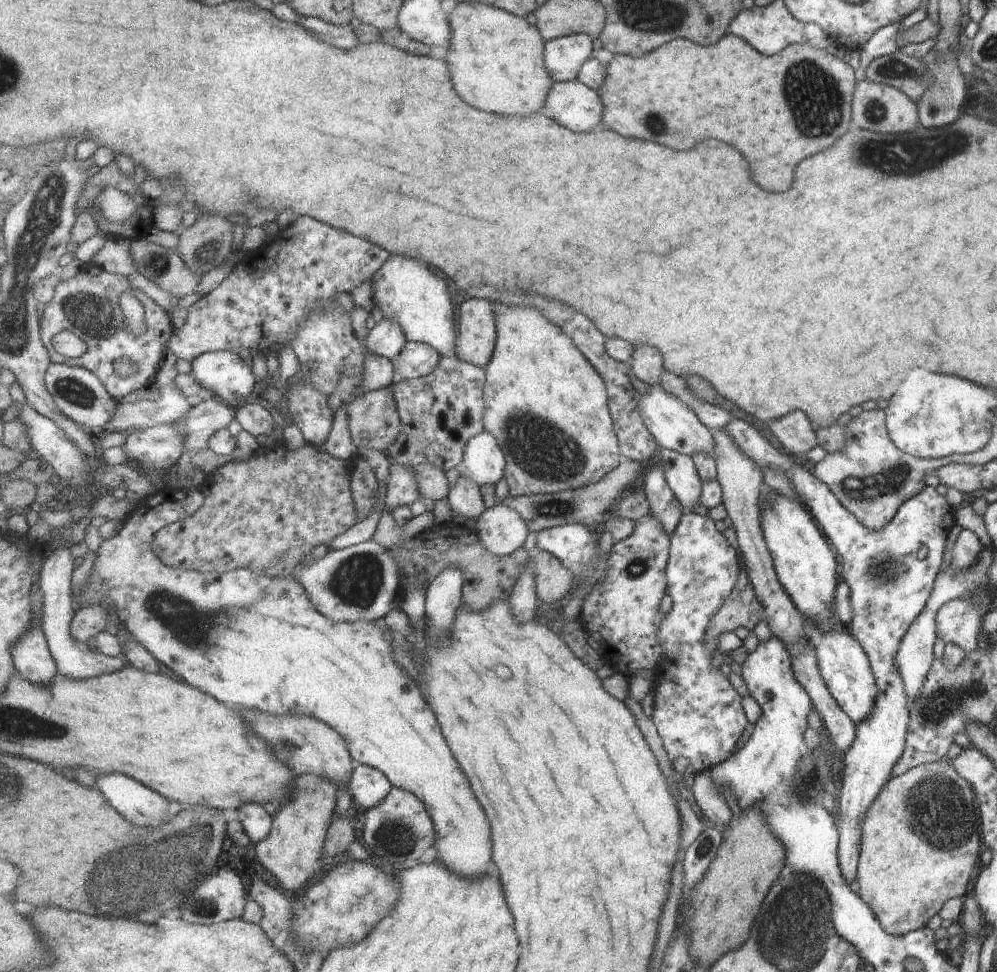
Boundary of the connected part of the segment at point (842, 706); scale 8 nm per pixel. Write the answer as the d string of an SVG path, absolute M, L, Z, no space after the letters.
M827 630L825 634L819 635L818 641L814 645L815 660L823 684L831 694L839 710L853 722L859 724L865 720L873 708L873 700L877 694L875 680L871 670L869 670L868 660L860 648L859 643L846 631L833 632Z

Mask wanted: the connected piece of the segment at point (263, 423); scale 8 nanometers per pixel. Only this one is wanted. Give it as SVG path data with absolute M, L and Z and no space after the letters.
M244 403L236 410L236 420L242 427L253 434L253 436L271 436L275 430L276 423L273 422L271 412L268 412L258 403Z

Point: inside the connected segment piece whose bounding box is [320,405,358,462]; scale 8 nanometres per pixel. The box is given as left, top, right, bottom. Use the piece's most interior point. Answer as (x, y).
(340, 444)

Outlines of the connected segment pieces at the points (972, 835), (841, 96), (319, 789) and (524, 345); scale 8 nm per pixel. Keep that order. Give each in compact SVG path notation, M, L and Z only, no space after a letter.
M946 759L914 766L903 774L890 777L879 791L879 794L875 796L875 800L871 802L871 806L867 808L865 816L863 816L861 840L858 848L858 863L856 864L859 898L871 909L885 934L893 936L893 938L905 936L908 932L925 927L927 920L934 914L938 914L939 909L947 900L952 898L961 899L964 896L963 894L965 894L965 888L967 888L967 882L969 882L969 877L973 873L973 868L975 865L979 865L975 860L981 850L979 813L971 785L955 772L955 769Z
M727 34L717 44L713 45L702 46L695 44L692 40L680 38L663 44L661 48L657 48L657 50L645 54L645 56L615 55L607 65L607 80L597 92L603 100L603 106L605 106L605 112L607 112L607 124L609 124L611 130L615 130L623 136L631 136L631 138L653 140L653 142L665 144L669 148L675 148L675 150L691 150L701 138L721 140L725 144L731 144L733 148L739 148L739 152L743 152L743 156L747 156L751 178L759 186L763 186L763 190L785 192L789 188L791 180L793 180L795 166L803 158L807 158L807 156L811 156L811 154L815 154L823 148L829 148L837 138L841 138L847 132L849 124L851 124L849 122L851 120L849 118L849 106L855 82L853 69L845 63L845 60L834 58L824 49L815 49L807 43L790 44L777 52L775 56L763 56L752 45L747 44L747 41L743 40L742 37Z
M315 774L297 775L293 800L276 810L271 816L269 836L255 845L257 860L291 895L301 892L327 869L323 864L323 848L336 810L336 787L333 782Z
M491 300L491 304L495 308L497 340L491 362L485 368L483 424L485 431L491 431L497 438L505 453L507 468L504 477L510 496L557 494L597 484L609 472L619 468L624 460L610 411L606 381L573 340L543 318L541 312L531 308L511 308L499 300Z

